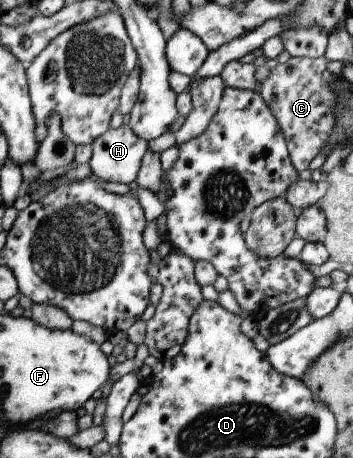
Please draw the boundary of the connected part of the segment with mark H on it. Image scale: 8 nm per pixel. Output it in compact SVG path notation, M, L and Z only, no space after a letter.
M128 125L107 128L91 145L89 172L106 183L124 185L136 179L142 155L148 150L147 142L134 135Z

